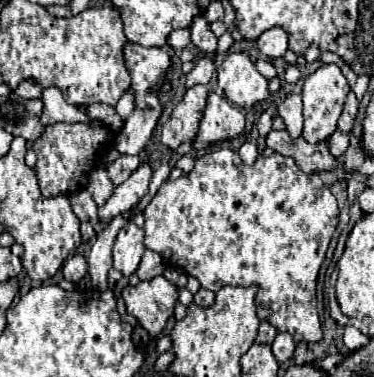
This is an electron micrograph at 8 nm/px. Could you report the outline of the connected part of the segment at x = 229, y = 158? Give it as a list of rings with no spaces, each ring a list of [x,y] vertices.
[[[217,147],[217,151],[209,151],[201,157],[197,157],[195,161],[195,169],[177,179],[177,181],[165,181],[157,195],[153,197],[153,201],[145,207],[143,211],[145,215],[145,247],[159,253],[163,257],[163,261],[171,267],[177,267],[181,271],[185,271],[187,275],[199,279],[201,287],[203,289],[209,289],[209,291],[219,291],[221,287],[225,285],[257,285],[259,291],[257,291],[257,315],[261,321],[269,321],[277,331],[287,331],[293,335],[295,343],[299,341],[307,341],[307,343],[317,343],[321,341],[323,337],[323,331],[321,331],[321,321],[319,321],[319,315],[317,315],[317,307],[315,307],[315,285],[317,285],[317,273],[319,273],[319,267],[321,263],[325,261],[325,253],[327,253],[327,247],[329,247],[329,241],[335,233],[335,227],[339,223],[339,209],[337,209],[337,199],[333,197],[333,193],[329,191],[329,187],[319,179],[317,173],[303,173],[295,161],[291,157],[283,157],[279,153],[273,153],[271,157],[259,157],[255,161],[255,165],[247,167],[239,155],[227,147]]]

